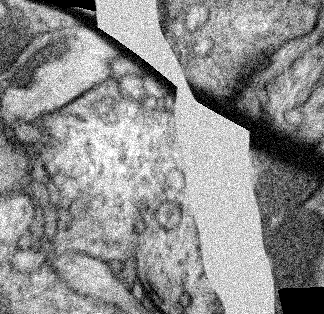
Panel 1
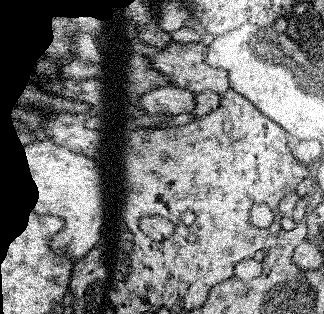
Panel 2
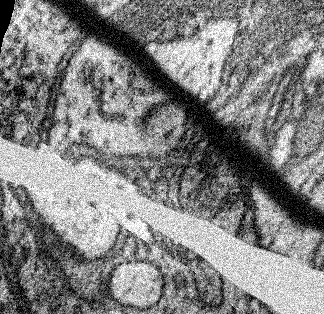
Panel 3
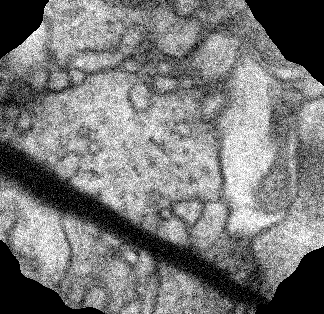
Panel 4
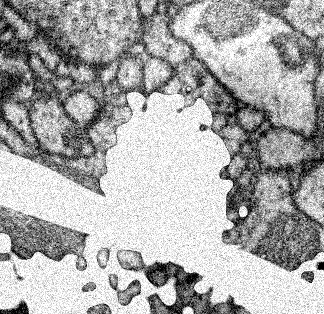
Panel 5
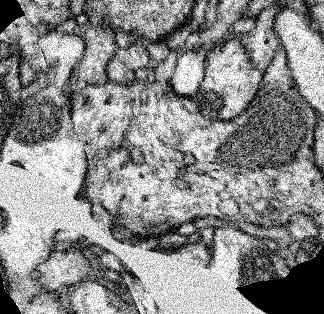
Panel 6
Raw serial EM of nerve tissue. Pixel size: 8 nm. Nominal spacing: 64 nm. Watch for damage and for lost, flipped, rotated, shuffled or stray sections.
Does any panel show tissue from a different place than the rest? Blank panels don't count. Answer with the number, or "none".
3

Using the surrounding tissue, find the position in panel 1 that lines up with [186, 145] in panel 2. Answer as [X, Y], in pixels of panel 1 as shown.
[149, 131]

